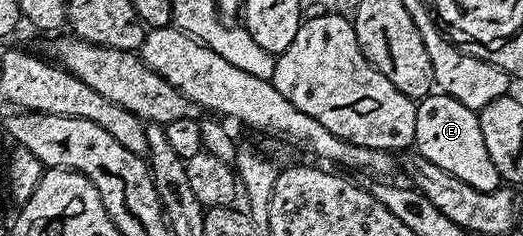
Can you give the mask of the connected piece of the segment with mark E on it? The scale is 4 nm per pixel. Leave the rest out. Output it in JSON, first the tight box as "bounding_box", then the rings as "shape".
{"bounding_box":[414,92,501,192],"shape":[[[432,92],[416,105],[417,128],[415,129],[414,149],[425,160],[437,164],[437,168],[445,168],[457,180],[465,180],[473,188],[481,192],[498,190],[501,179],[493,160],[489,160],[489,148],[485,148],[485,136],[481,136],[479,115],[461,100],[442,92]]]}

